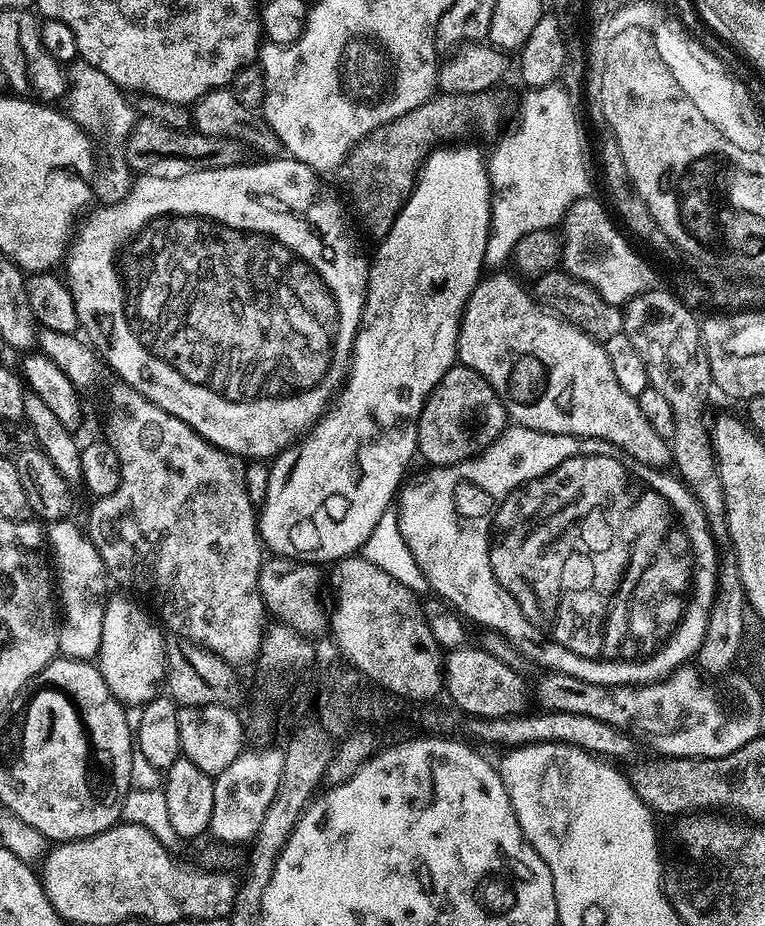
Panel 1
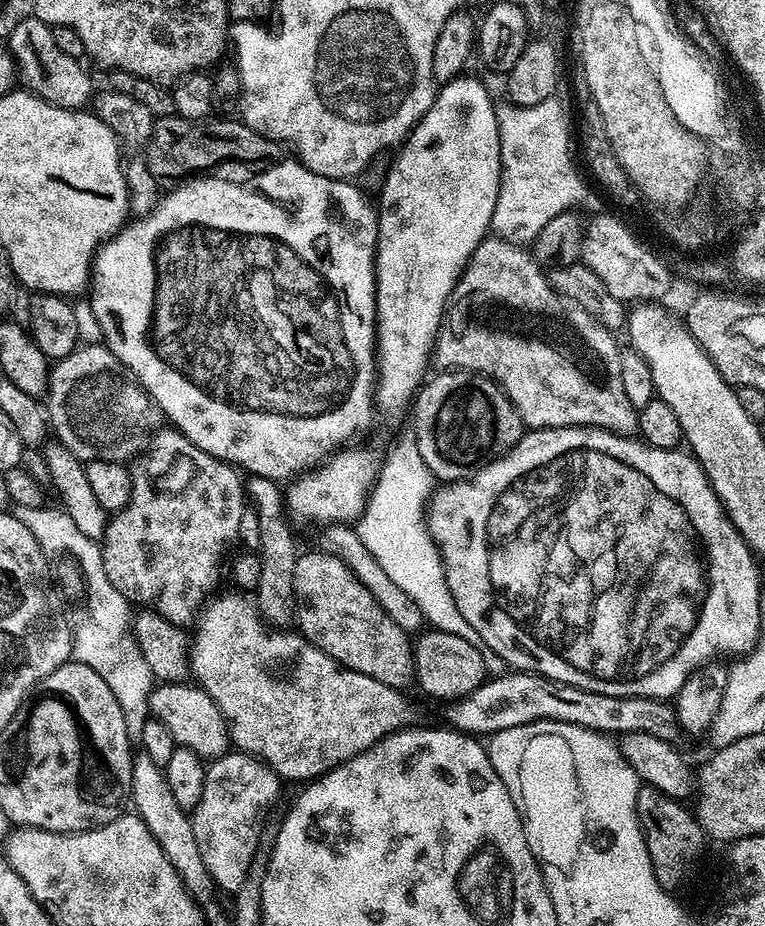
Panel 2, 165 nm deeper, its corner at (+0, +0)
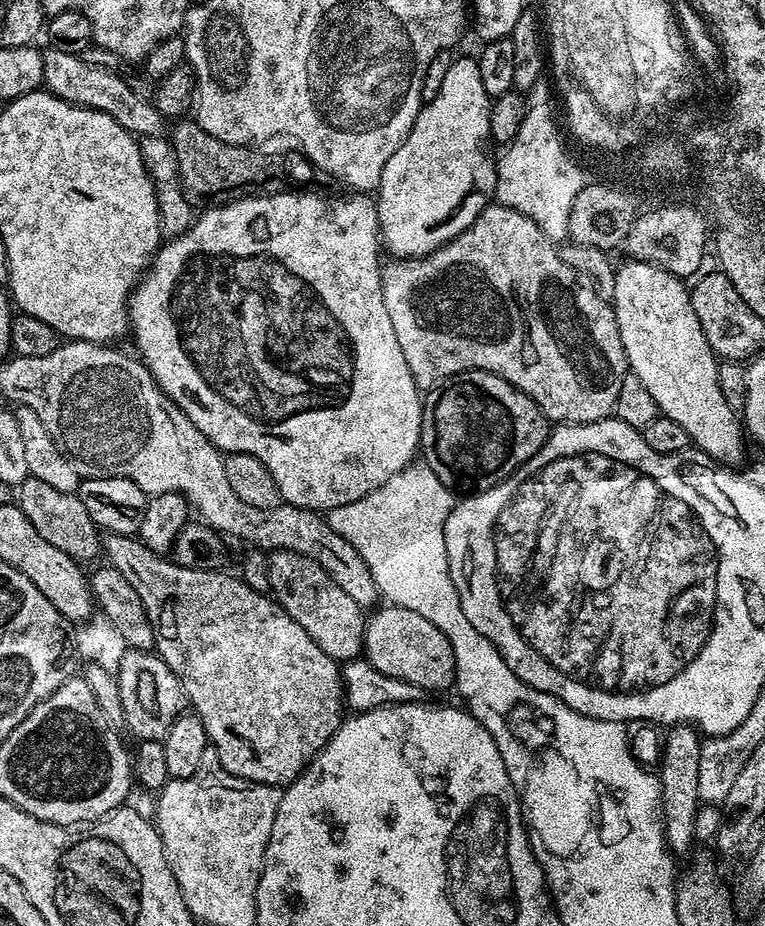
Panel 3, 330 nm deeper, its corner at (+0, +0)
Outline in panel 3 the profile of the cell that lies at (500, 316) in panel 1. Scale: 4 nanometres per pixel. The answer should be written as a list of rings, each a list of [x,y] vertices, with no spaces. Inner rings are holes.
[[[492,202],[487,208],[483,208],[475,222],[461,236],[449,240],[428,256],[392,258],[389,261],[389,264],[387,261],[380,270],[382,298],[386,302],[386,314],[390,314],[390,322],[394,326],[398,346],[402,346],[406,366],[410,366],[410,374],[417,389],[432,390],[450,376],[479,370],[492,372],[513,384],[519,392],[524,392],[540,407],[540,411],[549,421],[591,424],[594,420],[603,420],[613,415],[618,398],[618,386],[622,386],[622,378],[626,371],[624,347],[615,311],[609,301],[598,298],[598,294],[594,294],[594,290],[583,283],[576,272],[570,270],[570,266],[566,266],[566,262],[562,262],[557,245],[545,238],[542,230],[538,230],[538,226],[530,218],[526,218],[521,212],[515,212],[513,208],[505,208],[503,204]]]

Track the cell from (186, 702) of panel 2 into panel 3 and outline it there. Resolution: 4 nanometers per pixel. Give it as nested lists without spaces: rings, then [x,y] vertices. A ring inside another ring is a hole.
[[[128,648],[115,671],[116,685],[120,691],[120,701],[124,711],[124,728],[136,735],[137,741],[163,741],[170,726],[181,715],[186,697],[180,679],[166,666],[162,657],[148,650]]]

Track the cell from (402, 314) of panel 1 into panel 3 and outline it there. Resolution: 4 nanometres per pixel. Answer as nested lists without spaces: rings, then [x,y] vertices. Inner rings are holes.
[[[468,56],[453,59],[450,70],[446,70],[446,78],[442,78],[442,87],[439,88],[438,94],[434,94],[432,100],[427,101],[421,107],[420,113],[416,116],[414,126],[410,130],[410,134],[402,142],[402,146],[398,146],[398,150],[394,150],[394,154],[390,154],[390,158],[386,162],[386,166],[382,170],[382,178],[380,179],[380,187],[374,196],[376,206],[376,223],[378,225],[378,236],[386,247],[392,251],[391,255],[396,258],[419,258],[428,256],[429,253],[441,248],[443,244],[462,233],[470,227],[478,218],[478,214],[487,208],[490,203],[490,197],[493,195],[496,187],[496,165],[494,152],[492,156],[492,148],[494,144],[492,135],[490,134],[490,98],[486,94],[486,86],[482,86],[482,74],[480,73],[479,63],[475,59],[472,60]]]

